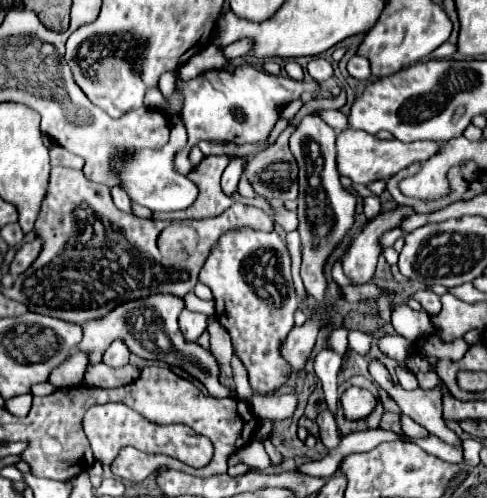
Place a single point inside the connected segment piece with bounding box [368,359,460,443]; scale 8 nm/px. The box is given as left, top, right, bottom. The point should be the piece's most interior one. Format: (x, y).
(425, 407)

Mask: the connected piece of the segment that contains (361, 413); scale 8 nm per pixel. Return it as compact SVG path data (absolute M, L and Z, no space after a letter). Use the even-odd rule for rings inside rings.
M350 387L342 393L340 397L342 409L344 409L344 417L348 419L362 419L366 415L372 413L376 401L374 395L368 389L358 389L358 387Z

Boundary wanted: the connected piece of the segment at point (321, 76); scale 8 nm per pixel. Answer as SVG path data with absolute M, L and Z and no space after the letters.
M314 57L310 63L308 63L308 73L312 79L316 81L326 81L332 77L334 69L332 69L332 63L322 59L322 57Z

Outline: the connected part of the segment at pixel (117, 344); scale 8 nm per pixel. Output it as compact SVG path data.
M114 341L106 353L104 353L104 363L110 365L110 367L124 367L128 363L128 357L130 357L130 351L128 347L122 343L122 341Z

